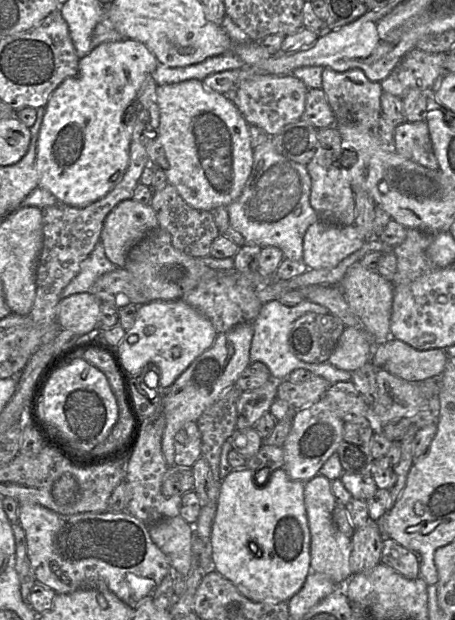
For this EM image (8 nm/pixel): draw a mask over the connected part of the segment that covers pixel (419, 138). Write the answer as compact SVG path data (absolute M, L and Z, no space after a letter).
M404 121L395 128L394 150L404 158L437 170L427 121Z

